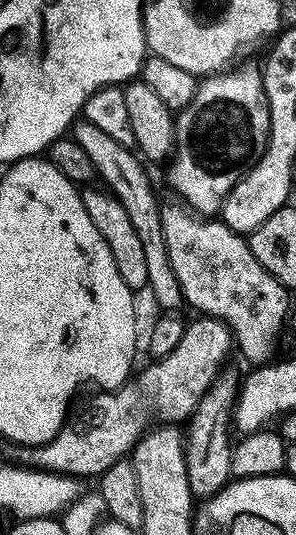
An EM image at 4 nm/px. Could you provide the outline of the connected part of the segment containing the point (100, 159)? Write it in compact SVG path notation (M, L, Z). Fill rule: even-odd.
M84 118L74 123L71 130L72 138L79 143L81 148L85 150L91 162L94 164L96 175L103 180L103 183L113 195L117 198L123 208L127 211L127 216L131 218L131 224L135 227L135 232L138 233L139 240L142 241L143 253L146 255L147 276L149 282L149 292L152 292L156 302L167 312L178 311L184 305L184 298L182 296L182 289L179 286L178 277L175 276L174 270L171 268L170 258L167 256L166 241L163 240L162 218L161 218L161 204L157 202L153 186L149 180L149 176L145 169L142 159L130 148L119 144L107 132L100 131L95 124L91 124Z

